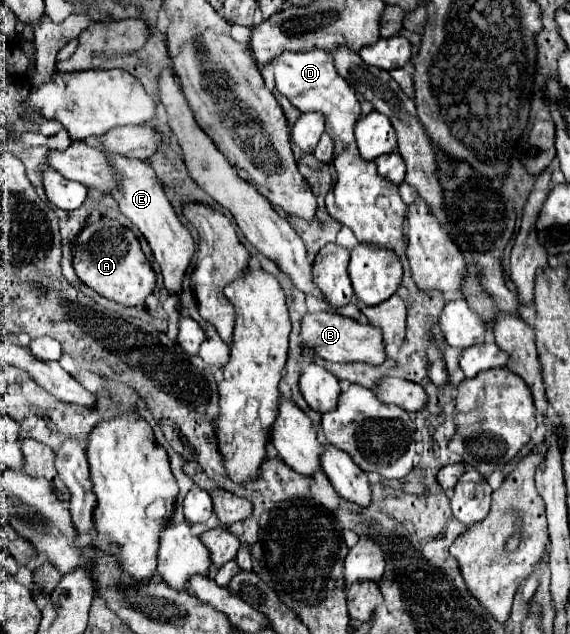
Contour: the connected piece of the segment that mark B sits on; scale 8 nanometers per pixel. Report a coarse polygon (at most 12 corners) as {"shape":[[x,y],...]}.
{"shape":[[307,313],[305,347],[333,363],[383,365],[383,333],[339,313]]}

